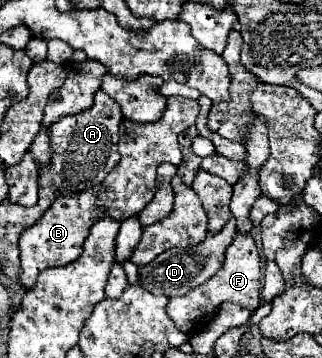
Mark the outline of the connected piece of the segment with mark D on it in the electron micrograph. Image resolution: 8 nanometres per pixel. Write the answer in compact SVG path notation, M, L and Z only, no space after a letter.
M230 218L228 224L222 228L222 232L208 234L200 244L190 246L190 248L176 248L176 250L162 252L158 258L154 258L150 264L146 264L146 268L140 268L142 288L146 288L148 292L154 292L154 294L164 294L168 298L184 296L188 290L192 290L198 284L204 284L208 278L212 278L222 268L224 250L232 244L236 232L238 232L236 220Z

